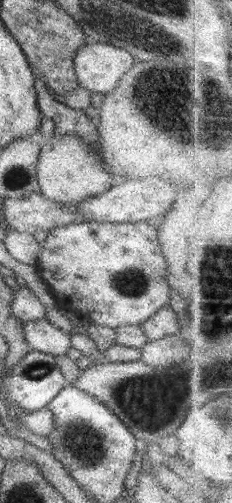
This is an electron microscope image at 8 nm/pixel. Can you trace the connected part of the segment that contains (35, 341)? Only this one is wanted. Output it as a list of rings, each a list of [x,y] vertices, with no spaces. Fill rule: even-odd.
[[[45,319],[25,322],[22,332],[25,342],[33,351],[59,356],[65,355],[70,347],[70,338]]]

